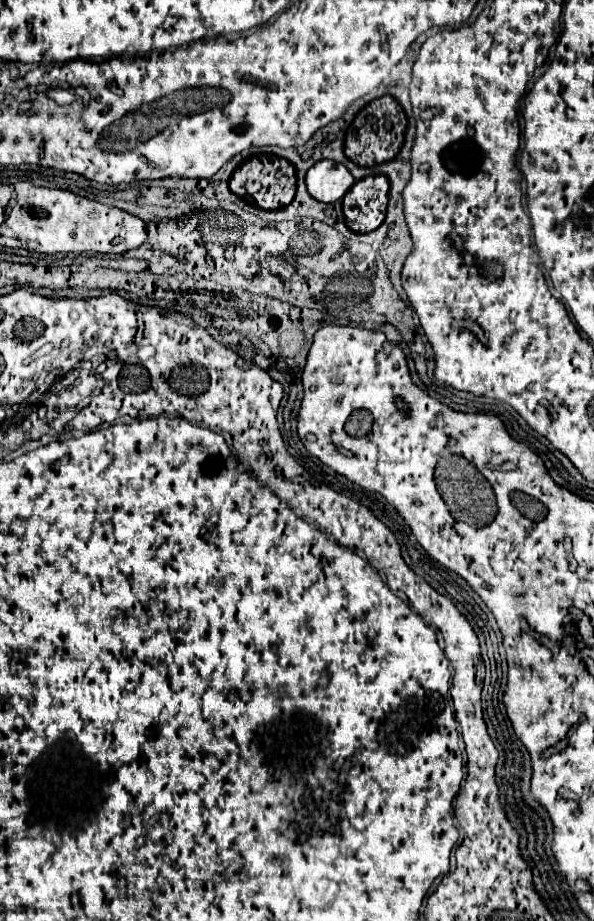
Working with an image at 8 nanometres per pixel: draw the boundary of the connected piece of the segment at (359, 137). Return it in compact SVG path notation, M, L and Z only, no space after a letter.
M385 94L373 102L369 102L351 122L347 136L345 136L345 150L349 160L353 160L359 166L375 166L375 164L383 164L389 162L391 158L395 158L405 142L405 132L407 132L407 116L401 108L401 104Z

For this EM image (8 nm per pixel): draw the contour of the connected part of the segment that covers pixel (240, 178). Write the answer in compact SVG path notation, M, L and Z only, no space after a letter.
M259 154L259 156L251 156L249 160L245 160L235 174L231 176L229 188L241 196L245 202L263 208L263 210L277 210L277 208L285 208L291 204L295 190L297 190L297 174L295 174L295 166L279 156L273 154Z

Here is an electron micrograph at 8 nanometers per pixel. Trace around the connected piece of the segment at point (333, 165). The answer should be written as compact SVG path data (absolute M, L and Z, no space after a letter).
M333 160L317 162L305 176L309 194L319 202L337 202L341 200L357 182L353 174Z

